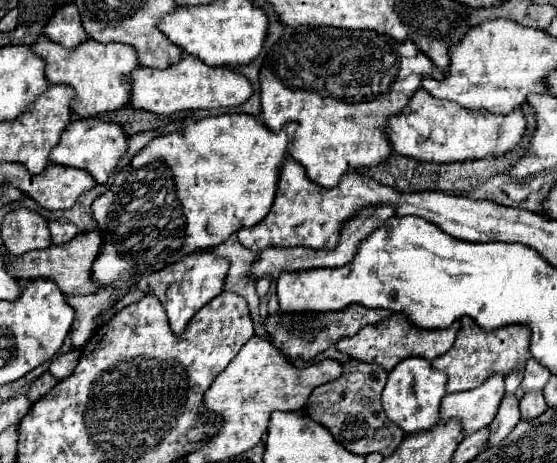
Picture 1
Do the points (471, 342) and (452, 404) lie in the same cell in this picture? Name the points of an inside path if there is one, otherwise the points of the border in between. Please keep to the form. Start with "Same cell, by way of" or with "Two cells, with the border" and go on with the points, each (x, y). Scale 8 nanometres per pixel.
Two cells, with the border (446, 394), (475, 389), (475, 387), (482, 385), (489, 377), (496, 374), (505, 376)

